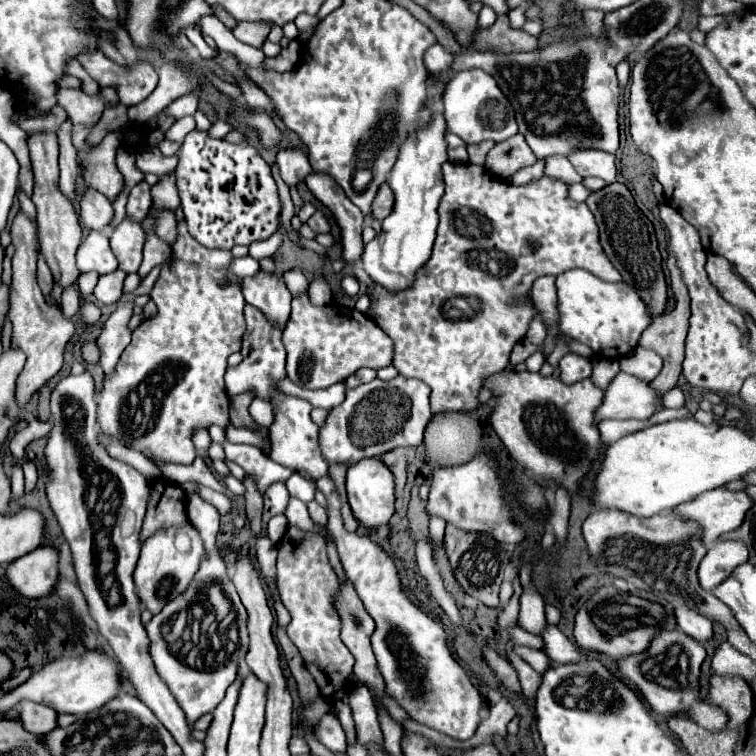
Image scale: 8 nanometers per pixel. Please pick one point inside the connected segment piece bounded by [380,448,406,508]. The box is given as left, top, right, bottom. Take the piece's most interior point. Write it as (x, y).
(396, 460)

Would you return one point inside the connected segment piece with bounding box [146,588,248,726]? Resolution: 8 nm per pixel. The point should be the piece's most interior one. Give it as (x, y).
(198, 692)

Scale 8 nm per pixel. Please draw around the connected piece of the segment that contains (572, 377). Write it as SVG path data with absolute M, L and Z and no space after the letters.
M566 354L560 362L558 362L558 368L560 368L560 380L564 384L576 384L584 378L590 376L592 372L592 366L590 366L590 360L584 358L584 356L578 356L578 354Z

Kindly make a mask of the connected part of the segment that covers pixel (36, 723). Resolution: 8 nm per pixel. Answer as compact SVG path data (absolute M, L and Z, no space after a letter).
M22 700L22 702L18 702L16 712L18 712L18 718L28 732L48 734L58 726L58 712L44 706L44 704Z

